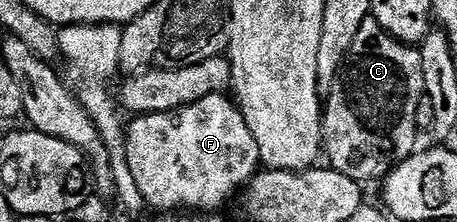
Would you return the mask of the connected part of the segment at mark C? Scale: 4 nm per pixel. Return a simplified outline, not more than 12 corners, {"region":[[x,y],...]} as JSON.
{"region":[[370,16],[322,106],[331,169],[367,184],[417,153],[415,45]]}

